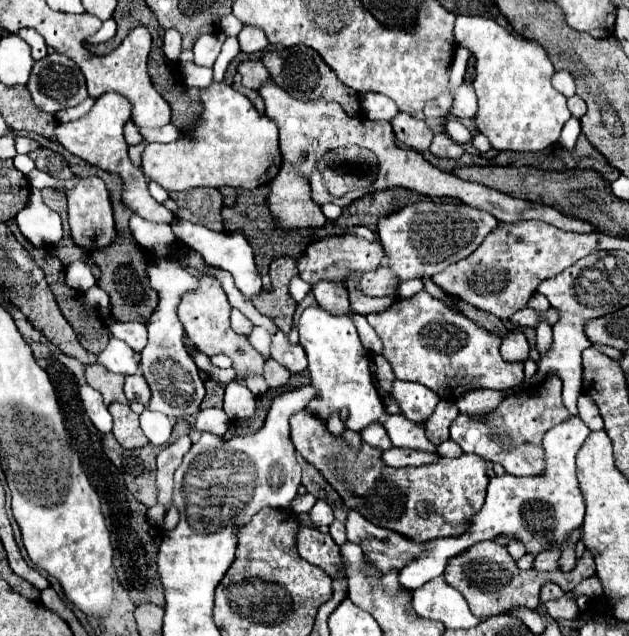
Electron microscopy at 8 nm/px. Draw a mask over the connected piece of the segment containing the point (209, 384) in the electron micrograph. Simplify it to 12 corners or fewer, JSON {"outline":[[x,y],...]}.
{"outline":[[207,380],[199,410],[223,406],[223,386]]}

